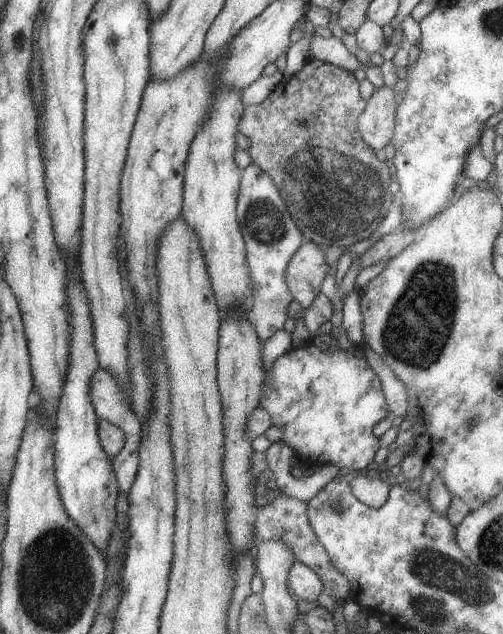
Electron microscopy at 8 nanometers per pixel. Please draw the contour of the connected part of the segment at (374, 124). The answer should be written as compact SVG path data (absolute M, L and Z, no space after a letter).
M384 84L375 88L357 119L357 133L373 150L387 146L393 135L395 117L394 92Z

